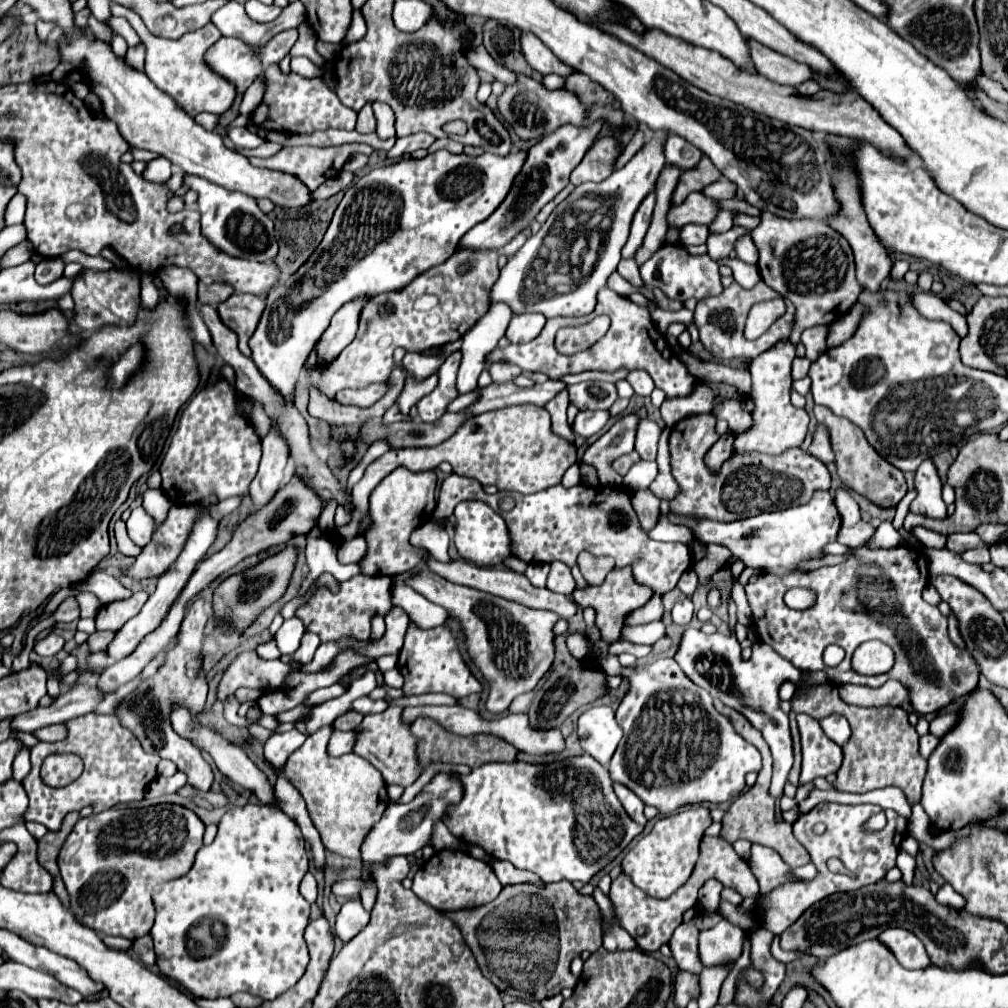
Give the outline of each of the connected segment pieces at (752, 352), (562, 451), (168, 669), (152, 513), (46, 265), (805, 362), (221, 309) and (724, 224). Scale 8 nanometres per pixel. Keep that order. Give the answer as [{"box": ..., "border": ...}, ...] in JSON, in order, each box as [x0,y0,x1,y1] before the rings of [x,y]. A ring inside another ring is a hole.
[{"box":[695,281,795,359],"border":[[[759,281],[753,289],[743,289],[739,283],[731,283],[727,289],[723,289],[721,295],[709,297],[709,299],[705,299],[705,301],[699,301],[699,303],[697,303],[697,309],[695,309],[695,323],[697,323],[697,327],[699,327],[699,339],[701,339],[703,347],[705,347],[713,357],[721,357],[721,359],[735,359],[735,357],[755,359],[755,357],[761,355],[763,351],[771,349],[777,341],[787,339],[789,333],[791,333],[791,323],[793,323],[795,307],[785,298],[783,298],[786,305],[785,313],[783,313],[759,339],[755,339],[753,343],[749,343],[749,341],[743,337],[743,325],[745,325],[745,319],[747,319],[749,309],[751,309],[755,303],[759,303],[759,301],[777,298],[780,298],[780,295],[777,295],[773,289],[769,289],[763,281]]]},{"box":[337,403,577,541],"border":[[[531,403],[513,405],[513,407],[505,407],[499,411],[487,411],[481,413],[473,419],[469,419],[463,427],[459,427],[459,431],[443,441],[441,445],[435,447],[413,447],[413,449],[391,449],[389,453],[385,453],[383,457],[375,459],[371,465],[367,465],[365,475],[359,483],[353,485],[353,503],[355,503],[355,511],[353,511],[353,519],[347,527],[337,529],[337,535],[341,541],[349,541],[357,535],[357,523],[361,513],[369,513],[369,493],[375,489],[377,483],[381,483],[383,477],[387,477],[393,469],[397,467],[407,467],[411,471],[429,471],[435,469],[439,463],[451,463],[453,471],[457,475],[465,475],[471,479],[477,479],[481,485],[495,485],[499,491],[517,491],[517,493],[537,493],[549,485],[557,485],[561,483],[563,473],[577,462],[577,448],[574,444],[558,437],[551,431],[551,415],[543,406],[537,406]]]},{"box":[115,597,213,791],"border":[[[197,597],[191,603],[191,613],[185,615],[183,623],[181,623],[181,631],[179,631],[179,645],[169,651],[167,659],[163,661],[163,665],[159,667],[159,671],[153,677],[141,679],[135,693],[121,701],[119,709],[115,711],[115,715],[119,717],[121,725],[125,725],[127,729],[131,729],[137,739],[141,741],[143,749],[149,753],[157,753],[163,759],[173,761],[179,771],[187,773],[187,779],[191,785],[195,785],[199,791],[211,791],[213,785],[213,769],[211,765],[203,759],[201,751],[187,739],[179,737],[177,733],[173,733],[173,727],[169,723],[169,711],[175,703],[185,705],[187,709],[191,709],[193,713],[199,713],[205,707],[205,699],[207,699],[207,683],[203,679],[203,671],[201,671],[201,637],[207,625],[207,613],[203,609],[203,599]],[[187,669],[197,669],[197,679],[189,679],[187,677]]]},{"box":[143,489,171,529],"border":[[[147,489],[143,495],[143,507],[149,513],[149,517],[153,517],[155,529],[157,529],[161,525],[161,521],[165,521],[171,501],[161,489]]]},{"box":[35,257,65,285],"border":[[[53,257],[53,259],[43,259],[37,269],[35,269],[35,279],[39,285],[49,285],[53,283],[55,279],[63,277],[63,269],[65,269],[65,263],[61,257]]]},{"box":[793,357,811,379],"border":[[[803,357],[803,359],[795,359],[793,361],[793,379],[801,379],[801,377],[805,377],[807,375],[807,371],[809,371],[809,365],[811,365],[811,361],[807,359],[807,357]]]},{"box":[217,293,265,357],"border":[[[235,293],[217,307],[221,321],[231,331],[237,333],[239,351],[245,357],[251,357],[251,349],[249,349],[247,341],[253,335],[253,331],[257,329],[263,309],[265,309],[265,301],[259,295],[249,295],[249,293]]]},{"box":[709,211,733,233],"border":[[[721,211],[721,213],[717,215],[717,219],[709,225],[709,229],[711,229],[711,231],[717,231],[717,233],[727,231],[727,229],[731,229],[731,227],[733,227],[733,213],[731,213],[731,211]]]}]

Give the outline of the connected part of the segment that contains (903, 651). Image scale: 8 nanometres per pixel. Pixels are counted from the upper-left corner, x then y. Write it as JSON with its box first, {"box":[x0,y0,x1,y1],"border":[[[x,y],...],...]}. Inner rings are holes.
{"box":[745,519,979,713],"border":[[[865,519],[853,527],[841,527],[837,541],[847,547],[847,553],[857,553],[847,557],[841,565],[823,567],[811,573],[787,573],[785,577],[765,573],[753,583],[747,583],[745,595],[751,613],[763,613],[761,621],[755,621],[761,633],[761,643],[771,645],[803,673],[825,671],[827,681],[835,687],[853,683],[877,689],[891,677],[903,683],[909,691],[915,691],[915,709],[919,713],[941,711],[977,687],[979,667],[965,649],[957,647],[949,639],[947,619],[939,613],[939,609],[921,599],[921,591],[927,585],[925,555],[909,545],[867,549],[865,541],[869,541],[873,533],[875,527]],[[791,587],[809,587],[817,591],[817,603],[807,611],[789,609],[783,595]],[[891,603],[901,603],[901,607],[895,609],[897,617],[893,625]],[[869,639],[879,639],[895,651],[895,667],[889,673],[863,677],[851,669],[853,651]],[[833,643],[845,649],[845,659],[837,667],[827,667],[823,663],[823,651]]]}

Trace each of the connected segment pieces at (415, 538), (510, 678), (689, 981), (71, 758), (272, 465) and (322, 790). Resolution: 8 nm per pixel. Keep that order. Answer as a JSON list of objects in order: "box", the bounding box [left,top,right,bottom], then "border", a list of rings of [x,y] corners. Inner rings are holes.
[{"box":[409,519,449,561],"border":[[[443,519],[443,525],[437,525],[435,521],[427,521],[425,525],[417,527],[411,533],[409,543],[413,547],[421,547],[421,549],[429,551],[433,555],[433,559],[437,559],[437,561],[449,561],[449,555],[447,555],[449,535],[445,531],[447,523],[449,523],[449,519]]]},{"box":[405,569,559,713],"border":[[[427,569],[411,575],[405,583],[435,605],[449,609],[451,617],[457,617],[461,621],[467,635],[469,653],[491,685],[489,699],[485,703],[491,713],[503,713],[517,695],[535,689],[539,679],[549,671],[555,652],[555,634],[552,629],[559,620],[556,613],[529,609],[521,603],[445,581],[443,577],[437,577]]]},{"box":[675,971,699,1007],"border":[[[681,971],[675,979],[675,1005],[687,1007],[691,997],[699,997],[699,977]]]},{"box":[41,755,83,788],"border":[[[49,755],[41,766],[43,782],[53,788],[65,787],[83,771],[83,761],[77,755]]]},{"box":[249,427,289,509],"border":[[[273,427],[269,429],[267,437],[261,439],[261,447],[263,447],[261,465],[249,491],[255,509],[267,505],[277,493],[283,479],[285,463],[289,457],[289,445],[285,443],[283,437],[279,437],[279,433],[275,433]]]},{"box":[285,727,389,857],"border":[[[323,727],[313,733],[289,759],[285,765],[287,779],[301,791],[311,821],[317,827],[323,847],[341,857],[357,857],[359,847],[369,833],[369,827],[375,825],[385,807],[389,805],[385,781],[381,773],[363,757],[349,753],[343,757],[329,757],[327,739],[331,735],[331,727]]]}]

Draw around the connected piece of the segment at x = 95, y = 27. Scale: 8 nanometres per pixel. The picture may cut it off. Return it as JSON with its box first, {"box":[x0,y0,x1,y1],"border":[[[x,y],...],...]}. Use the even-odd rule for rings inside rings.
{"box":[88,15,112,45],"border":[[[91,15],[88,20],[88,27],[98,39],[103,40],[111,45],[112,41],[111,29],[97,21],[97,19],[95,19],[93,15]]]}

